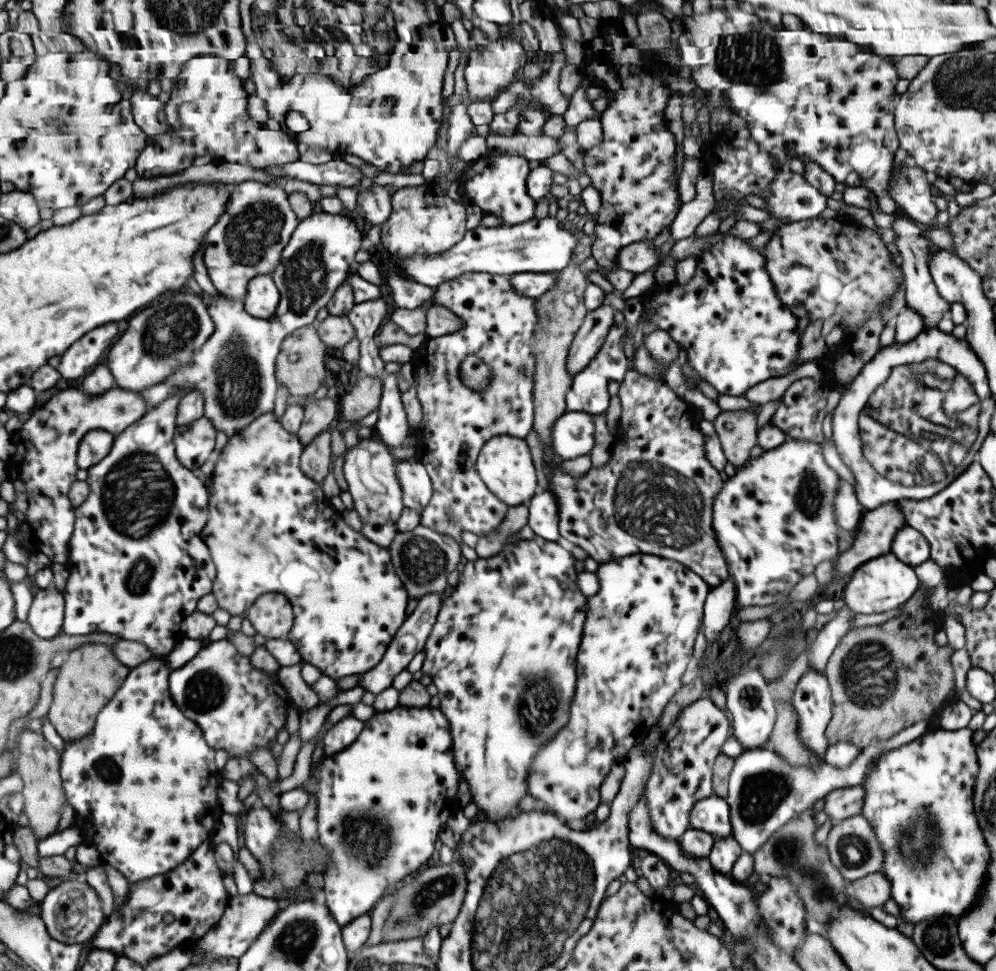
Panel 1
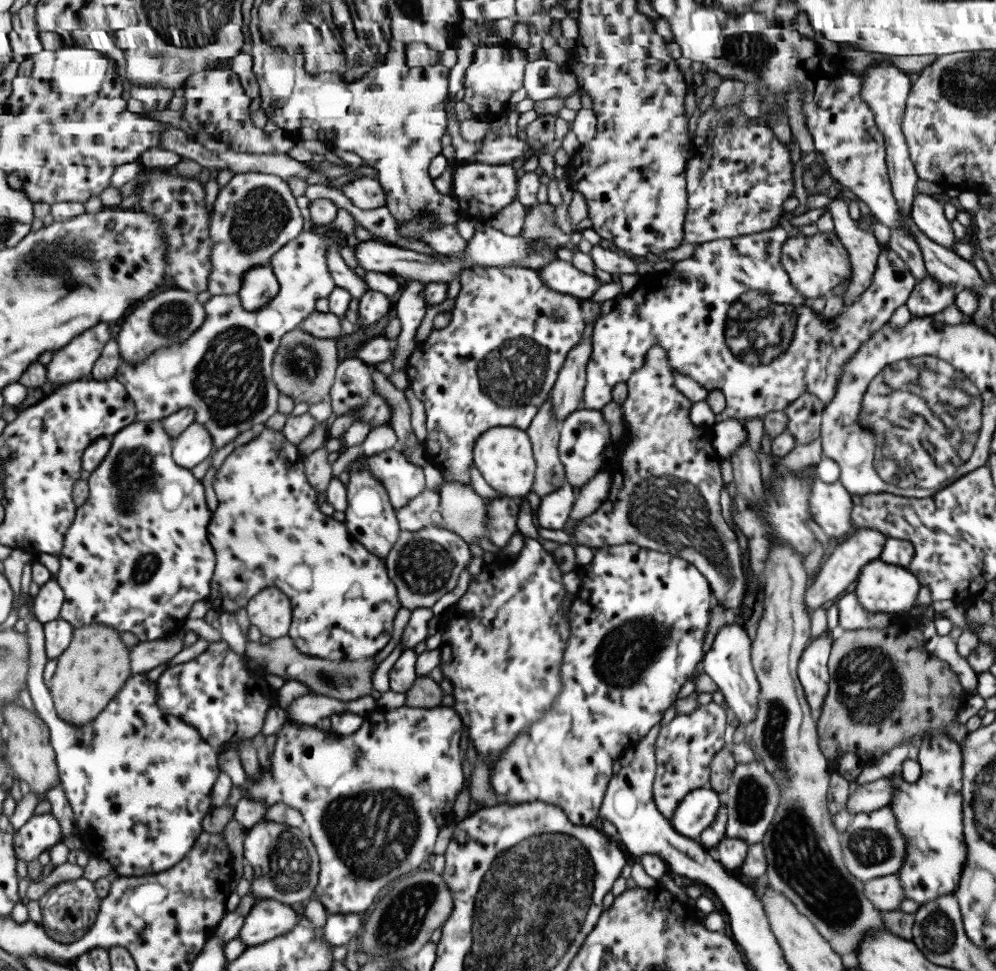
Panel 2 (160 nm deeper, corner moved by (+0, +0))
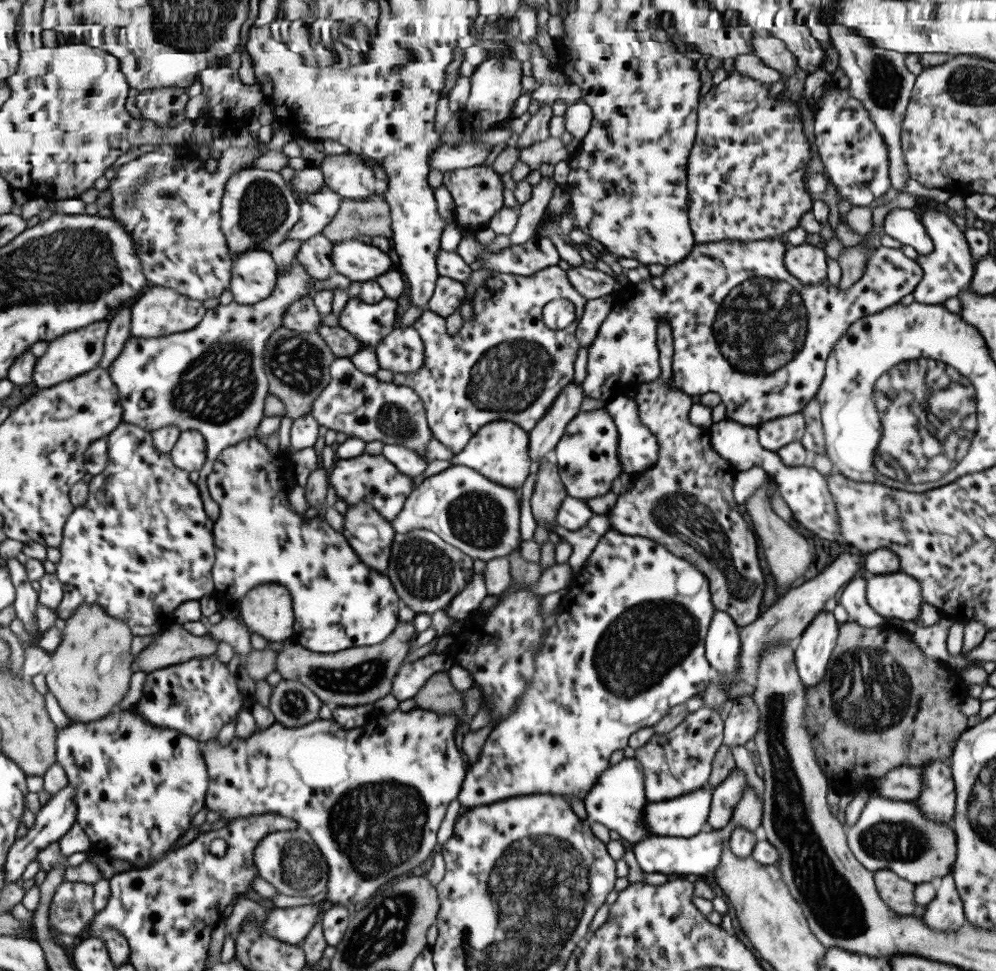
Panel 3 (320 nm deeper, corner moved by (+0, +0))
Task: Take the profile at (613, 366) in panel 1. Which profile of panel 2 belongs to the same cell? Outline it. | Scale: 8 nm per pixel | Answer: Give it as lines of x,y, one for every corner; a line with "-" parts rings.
782,224
771,230
764,230
751,235
714,239
710,242
697,244
694,246
691,256
675,261
670,270
653,273
646,277
641,276
635,284
635,288
628,295
620,293
619,298
611,300
612,305
609,313
599,316
592,325
590,355
586,364
585,385
582,390
582,401
580,402
581,408
600,411
605,404
611,402
610,392
613,387
617,383
625,383
634,370
639,370
642,367
646,354
653,344
658,344
665,351
666,361
671,372
676,370
679,374
688,376
706,391
719,390
723,394
725,398
725,408
722,413
724,418
733,418
740,422
746,420
746,418
762,418
768,412
783,411
788,404
797,400
804,392
814,394
823,404
827,404
833,398
837,380
841,378
842,364
848,361
848,358
860,347
861,343
864,343
864,340
872,337
872,334
876,333
880,326
888,322
897,306
904,304
916,280
906,269
905,263
893,250
883,248
876,258
876,265
869,286
853,302
850,302
850,305
844,304
844,307
833,318
826,319
823,314
817,315
811,311
811,308
805,303
806,298
798,293
796,288
793,288
793,285
789,282
788,274
782,269
779,251
781,251
781,245
785,243
787,236
789,236
787,231
788,227

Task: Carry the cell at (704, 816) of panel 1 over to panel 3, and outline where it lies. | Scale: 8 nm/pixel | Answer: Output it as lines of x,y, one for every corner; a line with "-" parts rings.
702,788
668,801
645,803
642,822
650,834
685,838
706,829
711,793

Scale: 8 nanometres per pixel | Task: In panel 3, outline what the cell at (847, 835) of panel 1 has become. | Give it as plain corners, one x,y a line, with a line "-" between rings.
872,795
853,826
846,826
846,843
853,858
869,872
890,870
910,883
933,882
950,874
956,856
956,838
947,823
928,819
913,801

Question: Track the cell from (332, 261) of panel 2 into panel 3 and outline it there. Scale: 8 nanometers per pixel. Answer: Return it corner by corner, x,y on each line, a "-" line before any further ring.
317,234
308,240
301,241
301,246
294,258
310,278
323,280
334,272
331,257
329,257
333,245
329,239

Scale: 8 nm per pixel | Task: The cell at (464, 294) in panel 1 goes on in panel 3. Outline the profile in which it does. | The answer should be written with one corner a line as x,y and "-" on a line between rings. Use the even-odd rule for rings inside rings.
557,265
546,266
529,276
493,272
476,288
470,300
473,303
472,319
464,320
459,332
453,336
447,334
445,319
438,314
427,309
419,315
410,327
417,331
423,343
423,366
411,374
395,375
392,380
392,384
415,391
422,400
432,438
455,455
472,434
488,422
505,419
530,431
544,417
561,389
573,378
573,361
578,348
575,331
586,303
586,298
569,284
566,272
-
556,297
570,300
574,306
575,320
561,330
551,330
542,321
543,306

